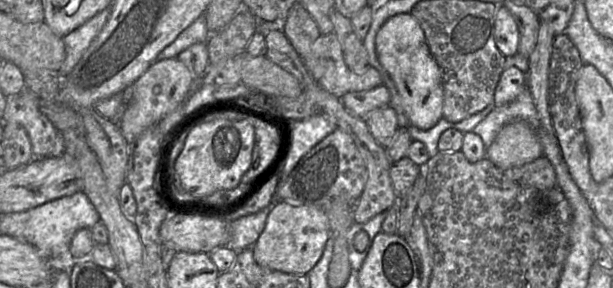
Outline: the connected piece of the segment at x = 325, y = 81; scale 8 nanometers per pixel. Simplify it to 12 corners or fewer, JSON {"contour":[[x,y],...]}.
{"contour":[[334,31],[320,35],[304,64],[319,85],[338,98],[384,84],[368,65],[346,65]]}

